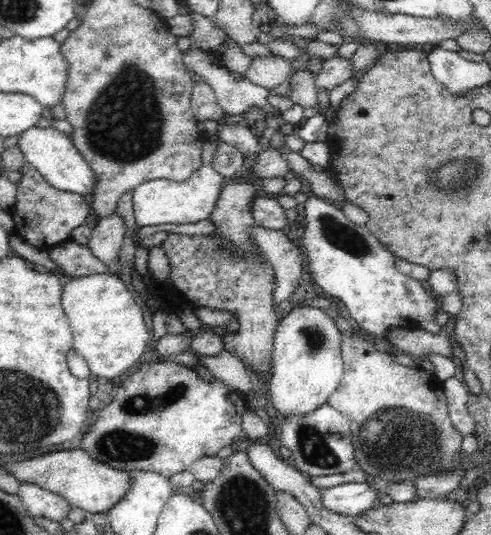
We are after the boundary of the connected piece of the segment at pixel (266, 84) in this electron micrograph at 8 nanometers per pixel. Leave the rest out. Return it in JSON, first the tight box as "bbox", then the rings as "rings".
{"bbox":[244,56,293,90],"rings":[[[279,56],[256,57],[244,75],[244,79],[268,90],[278,87],[293,73],[292,61]]]}

